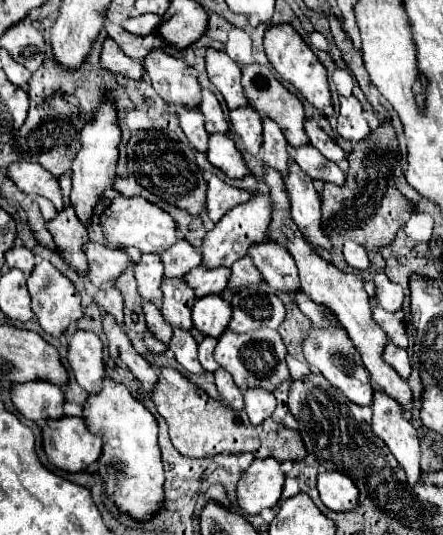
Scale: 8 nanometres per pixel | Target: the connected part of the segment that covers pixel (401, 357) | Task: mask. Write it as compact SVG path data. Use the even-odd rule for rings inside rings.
M391 339L387 341L385 349L383 349L383 359L403 377L407 379L409 377L409 371L411 371L411 365L409 365L409 355L407 355L407 349L403 347L397 347Z

